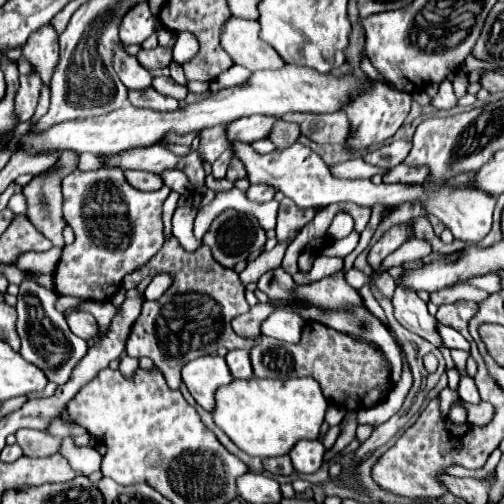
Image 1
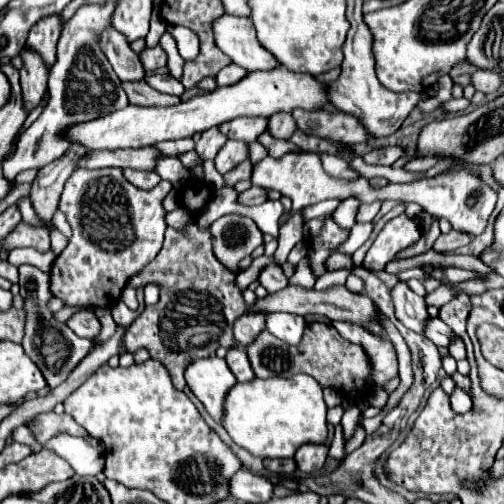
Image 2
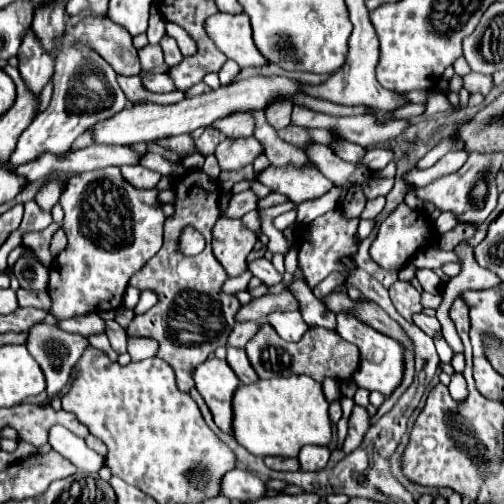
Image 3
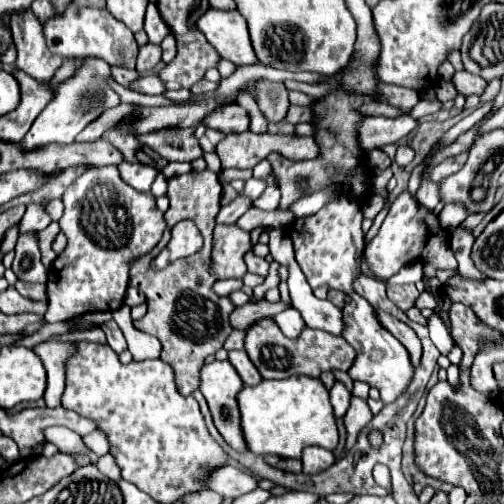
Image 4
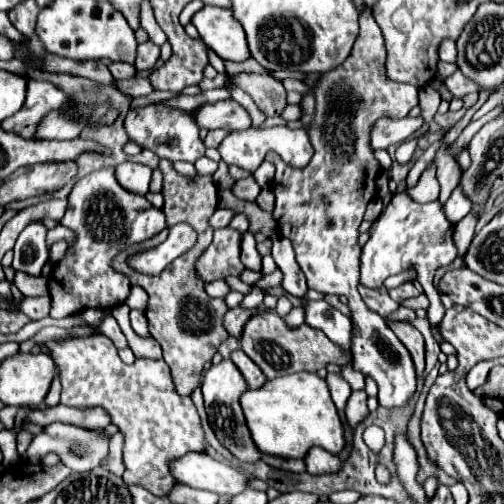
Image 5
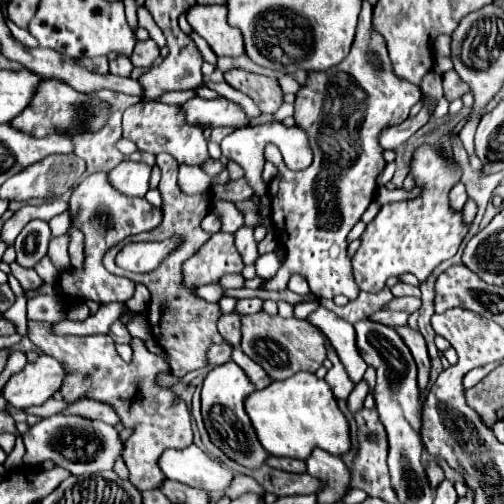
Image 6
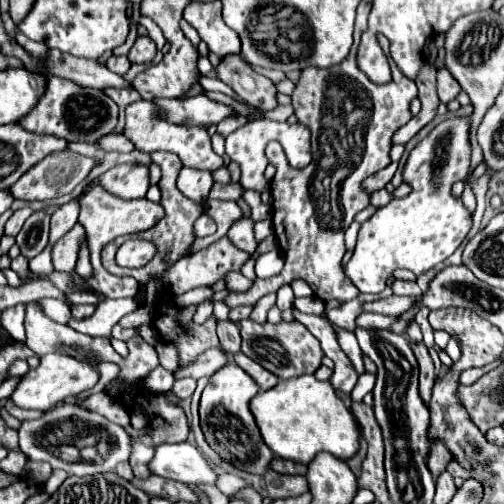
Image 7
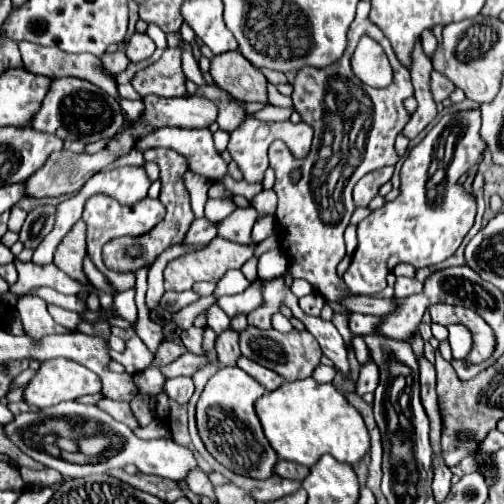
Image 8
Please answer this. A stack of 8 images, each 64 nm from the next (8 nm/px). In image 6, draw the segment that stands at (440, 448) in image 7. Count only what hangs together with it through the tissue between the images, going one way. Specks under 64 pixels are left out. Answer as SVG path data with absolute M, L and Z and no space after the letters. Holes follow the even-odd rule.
M430 464L426 470L428 470L428 472L426 472L426 476L428 476L430 486L432 486L432 488L436 488L436 486L444 480L444 472L442 472L442 468L440 468L438 464Z

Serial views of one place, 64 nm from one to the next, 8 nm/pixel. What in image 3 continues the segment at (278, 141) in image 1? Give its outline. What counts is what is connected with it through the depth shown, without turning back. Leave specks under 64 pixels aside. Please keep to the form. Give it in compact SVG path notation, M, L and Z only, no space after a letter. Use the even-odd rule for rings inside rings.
M276 100L274 104L270 104L266 110L266 120L274 130L282 130L286 126L290 126L290 112L292 112L292 104L290 102L282 102Z

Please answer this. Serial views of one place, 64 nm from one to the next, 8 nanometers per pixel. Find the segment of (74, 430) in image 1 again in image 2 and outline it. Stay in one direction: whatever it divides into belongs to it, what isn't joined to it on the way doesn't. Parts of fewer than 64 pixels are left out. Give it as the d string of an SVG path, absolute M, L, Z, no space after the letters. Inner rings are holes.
M48 412L48 414L42 414L38 416L32 424L30 424L30 430L34 432L36 440L40 444L46 444L52 436L56 436L58 432L64 432L64 434L70 434L70 436L80 436L84 438L88 432L84 428L80 428L72 416L68 414L56 414L56 412Z

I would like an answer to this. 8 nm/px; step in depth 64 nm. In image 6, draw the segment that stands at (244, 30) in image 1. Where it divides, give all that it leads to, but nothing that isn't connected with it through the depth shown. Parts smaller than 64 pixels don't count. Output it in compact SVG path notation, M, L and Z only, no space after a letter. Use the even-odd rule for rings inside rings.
M196 4L188 12L188 24L208 42L216 56L238 58L244 54L242 32L228 24L226 14L226 6Z

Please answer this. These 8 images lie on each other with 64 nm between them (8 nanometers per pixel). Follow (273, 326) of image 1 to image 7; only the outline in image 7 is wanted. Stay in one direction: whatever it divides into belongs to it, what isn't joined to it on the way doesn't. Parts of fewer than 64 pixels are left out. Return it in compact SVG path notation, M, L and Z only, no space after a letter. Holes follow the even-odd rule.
M316 296L310 298L296 298L294 300L294 308L302 314L314 314L314 316L322 316L324 314L324 302Z

